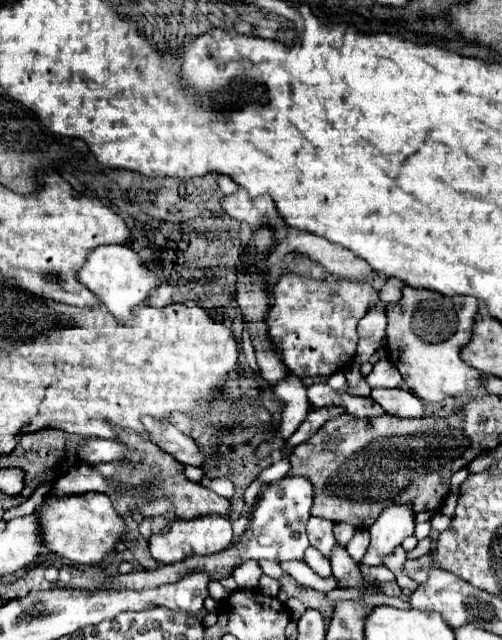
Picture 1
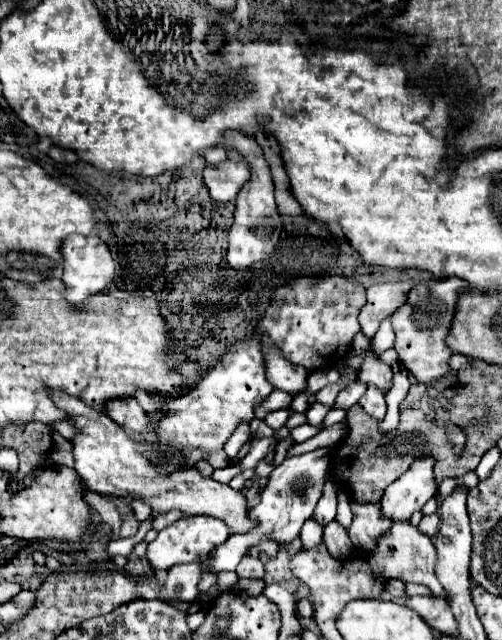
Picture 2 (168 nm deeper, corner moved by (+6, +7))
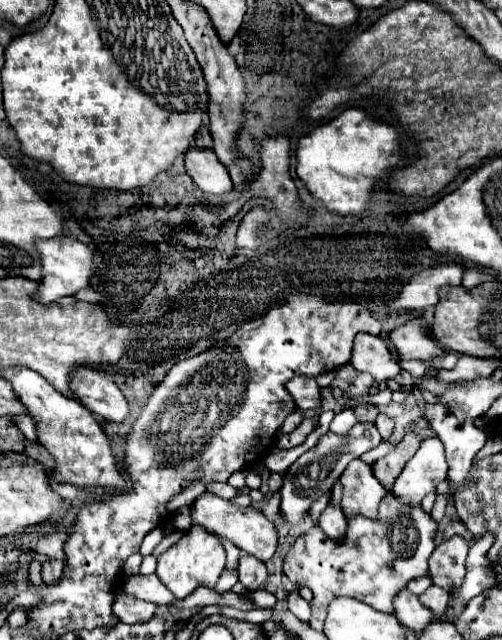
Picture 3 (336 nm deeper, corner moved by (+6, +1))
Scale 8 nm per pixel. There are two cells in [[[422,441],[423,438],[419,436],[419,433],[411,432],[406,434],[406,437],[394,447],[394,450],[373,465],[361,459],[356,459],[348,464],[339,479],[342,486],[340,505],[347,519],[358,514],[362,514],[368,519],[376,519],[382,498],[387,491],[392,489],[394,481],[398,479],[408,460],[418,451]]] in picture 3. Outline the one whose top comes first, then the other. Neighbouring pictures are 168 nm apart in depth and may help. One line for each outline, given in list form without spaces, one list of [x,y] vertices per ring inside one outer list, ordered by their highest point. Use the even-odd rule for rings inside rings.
[[[408,433],[394,447],[394,450],[373,464],[376,479],[382,483],[386,491],[392,489],[394,481],[398,479],[399,474],[406,467],[408,460],[418,451],[422,441],[423,438],[419,436],[419,433]]]
[[[361,459],[350,462],[339,483],[342,486],[340,505],[347,519],[358,514],[376,519],[378,507],[387,491],[376,479],[373,465]]]

